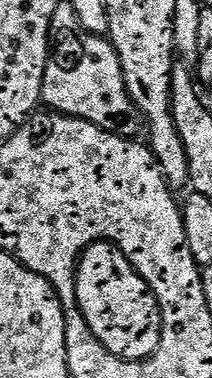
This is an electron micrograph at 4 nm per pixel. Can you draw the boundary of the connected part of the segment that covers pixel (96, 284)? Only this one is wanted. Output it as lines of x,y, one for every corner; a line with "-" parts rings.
110,241
96,242
81,253
76,269
76,302
103,349
128,361
149,358
161,342
161,312
151,288

